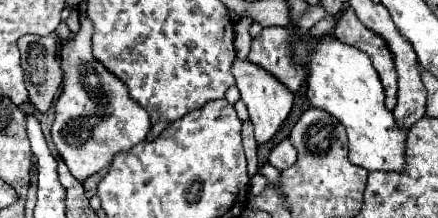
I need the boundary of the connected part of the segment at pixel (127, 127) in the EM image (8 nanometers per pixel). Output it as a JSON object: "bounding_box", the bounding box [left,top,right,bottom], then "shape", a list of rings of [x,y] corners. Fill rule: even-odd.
{"bounding_box":[52,16,152,184],"shape":[[[82,16],[80,32],[66,40],[66,46],[62,46],[60,56],[64,70],[64,92],[56,102],[56,120],[52,126],[54,146],[80,184],[108,166],[118,152],[130,150],[132,146],[144,142],[152,128],[150,116],[130,98],[126,86],[114,74],[106,72],[100,62],[94,62],[90,38],[92,22]]]}

